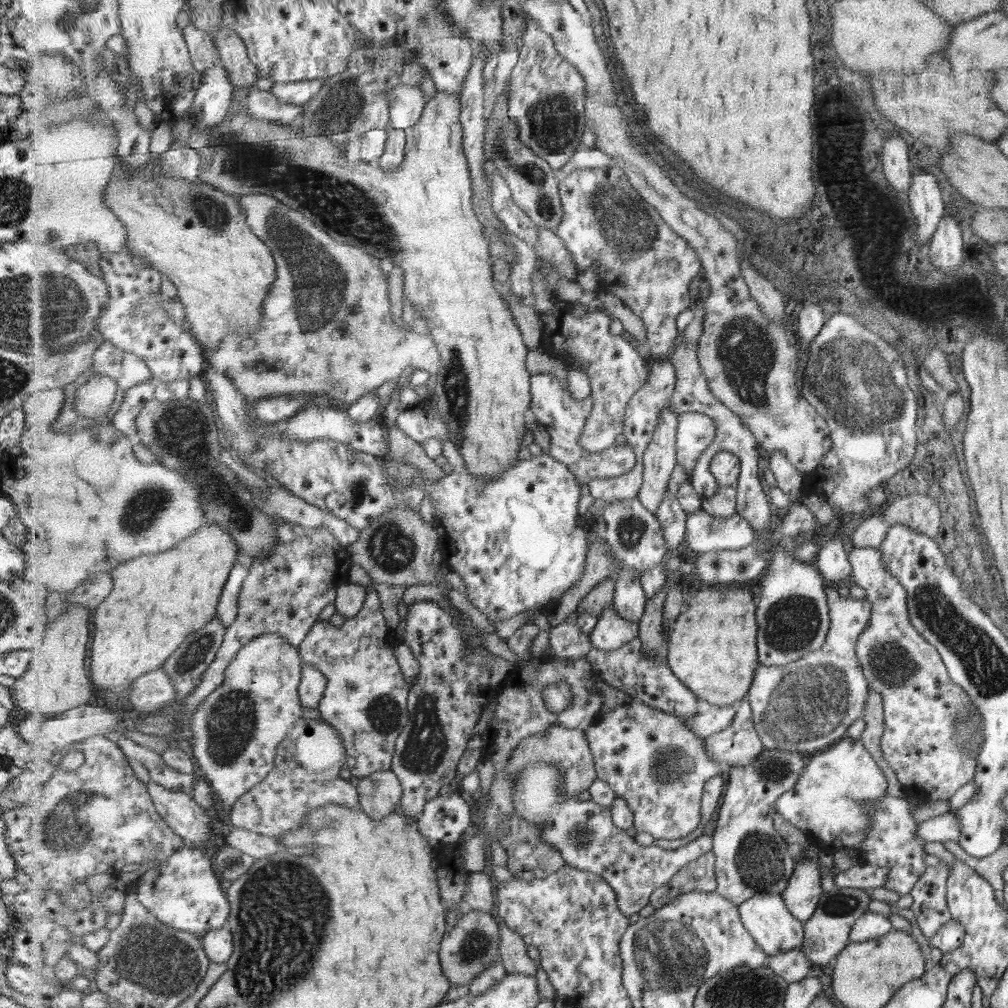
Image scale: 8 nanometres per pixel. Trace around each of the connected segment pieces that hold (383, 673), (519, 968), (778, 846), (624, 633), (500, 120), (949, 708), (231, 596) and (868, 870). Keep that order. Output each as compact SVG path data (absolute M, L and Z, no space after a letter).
M370 585L365 588L368 590L367 600L357 616L347 618L339 626L333 626L328 620L318 620L298 648L302 662L318 668L327 677L326 691L318 709L322 718L340 732L348 754L346 764L351 774L359 779L392 768L398 738L410 724L408 698L412 687L396 657L399 636L387 626L381 598L375 588Z
M498 911L492 913L495 921L501 927L502 941L500 946L500 954L502 962L509 973L521 973L534 975L537 974L537 963L533 957L529 956L530 947L525 942L524 936L511 930L507 926L507 922L499 916Z
M765 748L752 765L735 765L726 768L727 794L724 794L724 803L720 806L716 829L712 835L718 881L716 893L728 898L739 907L746 900L759 894L782 895L795 873L796 862L791 854L791 848L783 840L783 836L779 836L774 816L778 812L778 798L796 785L808 764L807 758L800 752Z
M609 605L598 618L595 630L590 634L594 648L617 650L640 636L640 621L626 620Z
M509 88L507 91L502 91L496 96L492 112L488 116L486 123L487 128L484 138L485 152L488 159L498 166L498 172L500 172L509 183L513 199L515 199L515 202L527 212L541 229L551 229L555 231L558 226L562 224L565 213L562 206L562 196L560 194L560 182L557 182L557 178L555 178L555 169L547 162L547 159L541 158L538 154L535 154L535 151L520 139L518 122L514 118L511 118L510 115Z
M853 546L849 552L849 562L853 566L852 584L866 590L866 598L872 604L872 617L869 626L862 632L857 643L857 656L873 688L882 696L883 732L879 741L882 759L895 773L900 786L912 786L916 798L927 802L931 800L948 800L959 788L974 777L976 757L981 744L972 752L966 750L962 742L956 740L954 726L963 709L970 709L971 698L966 691L955 683L946 671L941 653L926 641L914 629L909 621L906 609L905 587L884 567L882 552L878 548L859 548Z
M237 561L224 586L218 606L217 617L223 620L226 628L228 628L228 626L237 618L239 595L242 591L243 583L249 576L249 573L250 567Z
M862 864L850 870L839 872L834 883L836 887L841 889L850 887L869 892L872 889L883 887L885 877L887 877L885 868Z

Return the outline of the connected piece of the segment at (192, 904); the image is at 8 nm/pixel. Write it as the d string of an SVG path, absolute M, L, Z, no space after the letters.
M182 847L159 866L149 869L137 884L139 900L147 909L168 926L191 931L202 937L211 930L219 930L231 916L228 894L221 890L214 864L209 854L194 847Z

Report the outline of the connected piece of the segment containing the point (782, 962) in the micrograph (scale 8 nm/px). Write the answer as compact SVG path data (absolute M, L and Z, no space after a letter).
M802 948L769 956L767 964L789 985L802 981L811 972L811 960L806 957Z

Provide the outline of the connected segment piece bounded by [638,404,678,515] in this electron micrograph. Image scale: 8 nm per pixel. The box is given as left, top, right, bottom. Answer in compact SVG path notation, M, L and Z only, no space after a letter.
M671 408L663 410L653 442L644 455L644 483L638 494L639 500L649 512L657 515L659 505L668 493L668 486L678 465L676 441L678 416Z

